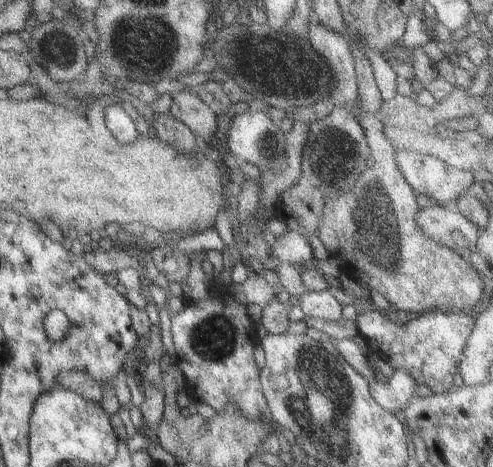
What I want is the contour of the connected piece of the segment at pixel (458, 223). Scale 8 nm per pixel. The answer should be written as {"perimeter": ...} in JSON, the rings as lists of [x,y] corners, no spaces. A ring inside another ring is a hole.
{"perimeter":[[[432,204],[421,208],[415,216],[415,224],[425,234],[425,238],[431,238],[433,242],[457,254],[469,252],[477,238],[477,226],[465,220],[454,206]]]}

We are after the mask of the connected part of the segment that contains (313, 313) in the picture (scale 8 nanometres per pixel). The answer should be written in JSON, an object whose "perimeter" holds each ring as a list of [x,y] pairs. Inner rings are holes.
{"perimeter":[[[307,291],[293,301],[303,316],[319,320],[337,320],[341,316],[341,304],[327,291]]]}

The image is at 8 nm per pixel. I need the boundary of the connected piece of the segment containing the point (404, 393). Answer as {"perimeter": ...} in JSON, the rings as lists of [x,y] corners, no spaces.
{"perimeter":[[[394,368],[391,378],[386,381],[381,378],[369,380],[369,394],[383,409],[400,417],[405,405],[415,394],[416,384],[403,369]]]}

